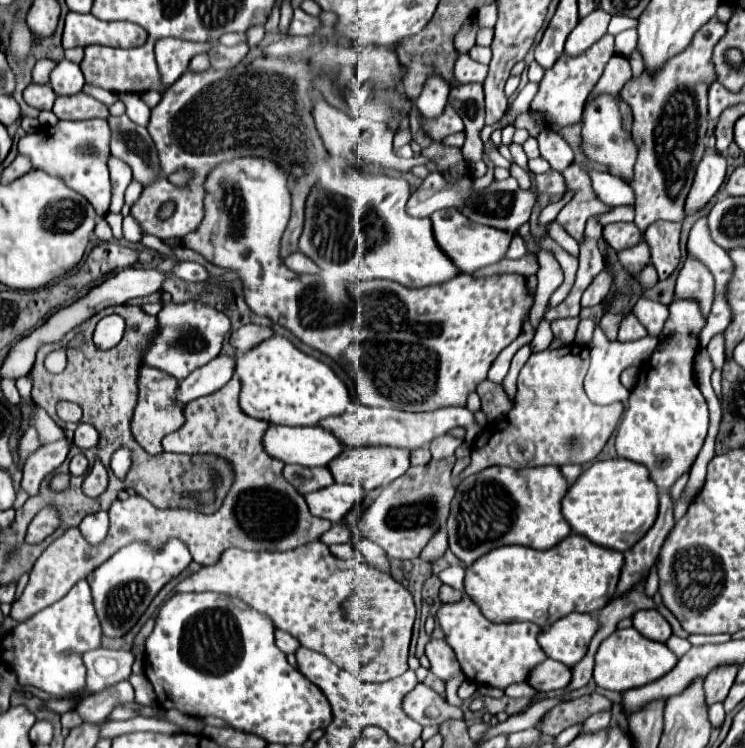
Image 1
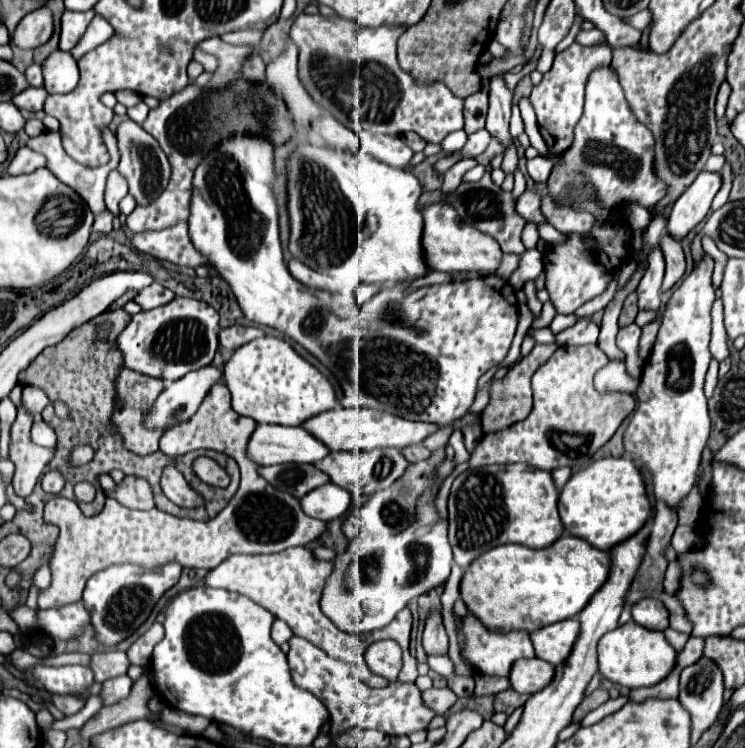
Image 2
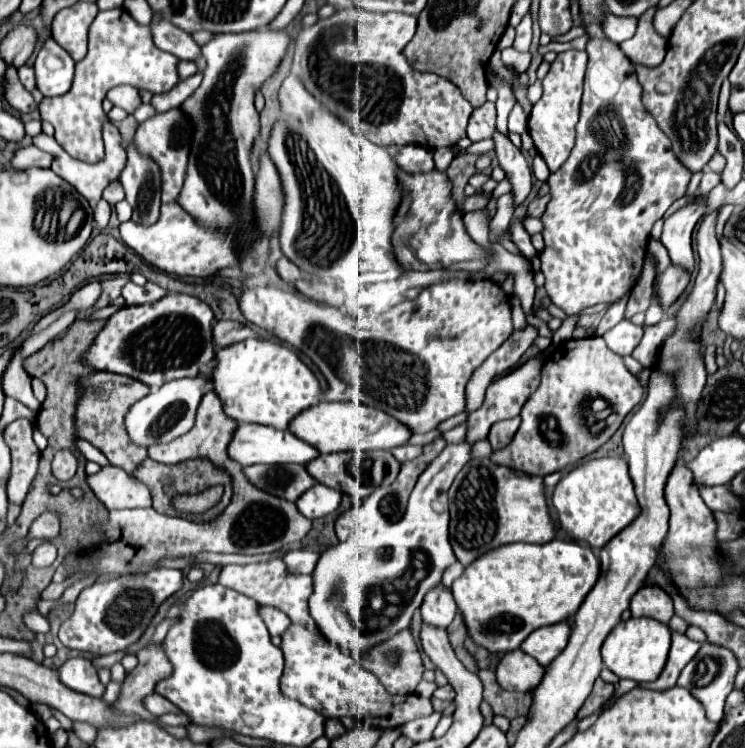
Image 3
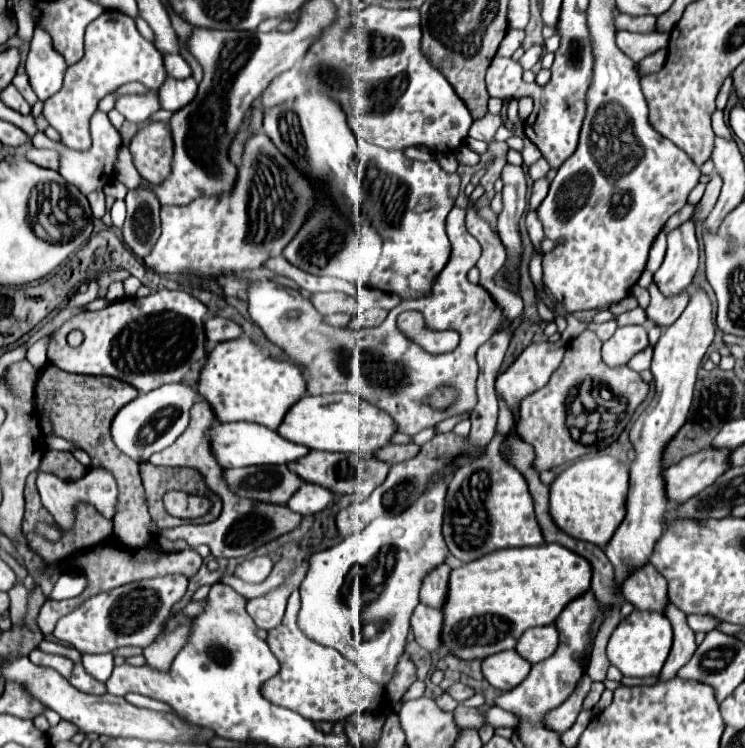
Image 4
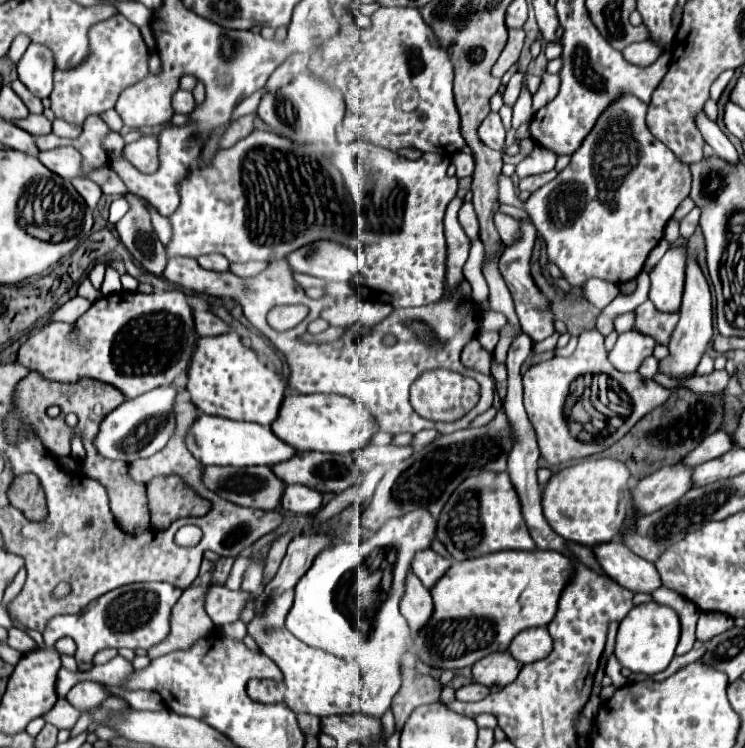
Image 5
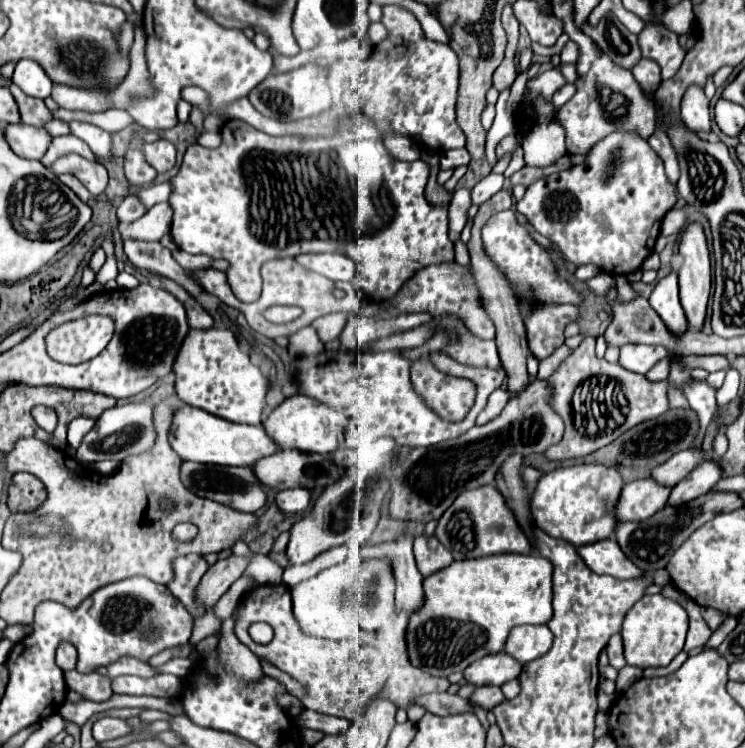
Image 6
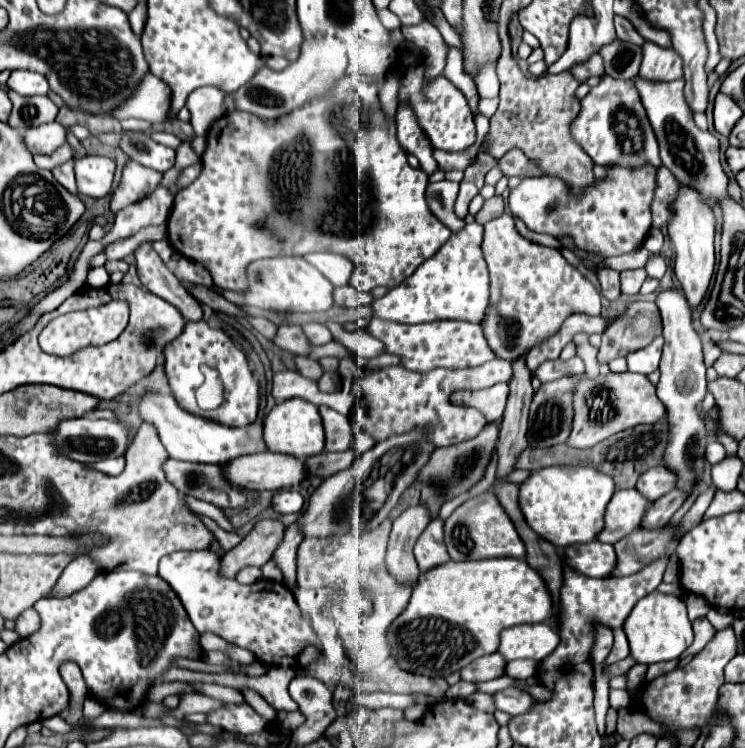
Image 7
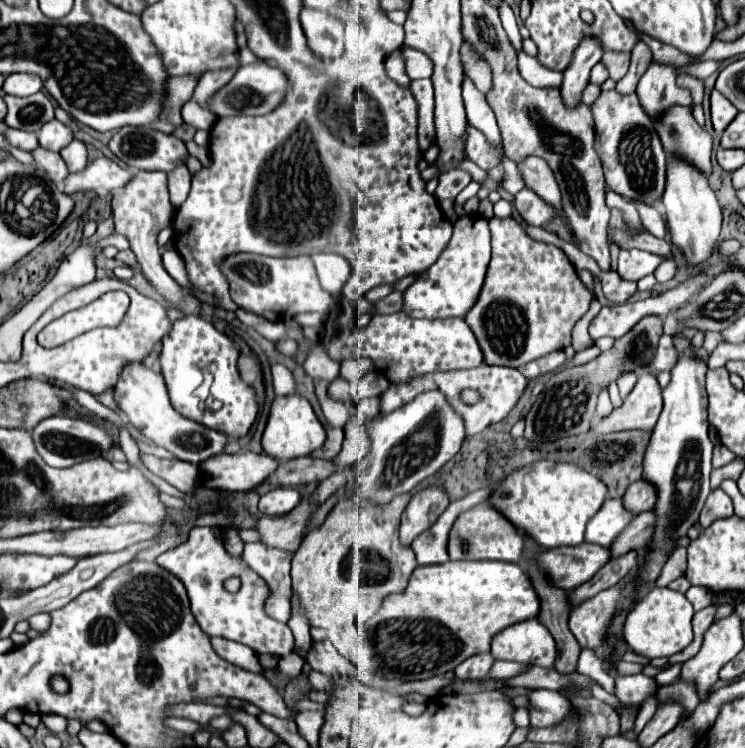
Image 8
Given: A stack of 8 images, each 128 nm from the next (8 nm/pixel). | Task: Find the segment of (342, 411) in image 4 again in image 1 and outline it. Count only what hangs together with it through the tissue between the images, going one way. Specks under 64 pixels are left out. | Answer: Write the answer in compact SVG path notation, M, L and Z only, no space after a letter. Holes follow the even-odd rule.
M354 406L352 410L340 414L340 416L328 416L320 422L320 428L328 430L342 440L344 446L356 448L356 446L394 446L394 448L406 448L406 450L416 450L422 446L428 446L434 438L446 434L452 428L464 428L466 438L480 434L480 424L474 418L474 412L468 408L440 408L436 412L420 412L420 414L410 414L402 410L392 410L392 408L368 408L368 406Z

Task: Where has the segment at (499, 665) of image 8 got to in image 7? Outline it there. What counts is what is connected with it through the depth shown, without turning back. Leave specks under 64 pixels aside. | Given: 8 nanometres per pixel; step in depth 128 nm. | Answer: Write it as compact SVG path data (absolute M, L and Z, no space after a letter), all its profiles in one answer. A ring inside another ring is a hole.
M512 660L512 662L506 662L504 674L510 678L532 678L538 666L540 664L534 660Z

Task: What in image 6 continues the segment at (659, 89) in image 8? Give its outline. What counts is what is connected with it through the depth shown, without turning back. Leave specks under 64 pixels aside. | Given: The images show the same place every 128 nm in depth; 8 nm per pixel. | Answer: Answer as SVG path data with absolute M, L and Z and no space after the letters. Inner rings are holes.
M658 24L644 26L644 30L638 34L638 46L642 50L642 58L658 62L664 80L672 78L680 70L686 56L678 44L678 36Z

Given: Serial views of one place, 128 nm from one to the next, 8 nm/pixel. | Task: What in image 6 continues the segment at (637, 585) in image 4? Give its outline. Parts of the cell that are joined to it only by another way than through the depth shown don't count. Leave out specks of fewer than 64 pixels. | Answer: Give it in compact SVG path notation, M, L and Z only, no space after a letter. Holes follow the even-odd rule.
M614 538L610 540L600 540L596 544L586 544L580 546L578 556L584 560L584 564L596 572L596 574L610 574L614 578L620 580L628 580L628 578L636 578L642 574L640 568L636 568L620 550L620 546L616 544Z

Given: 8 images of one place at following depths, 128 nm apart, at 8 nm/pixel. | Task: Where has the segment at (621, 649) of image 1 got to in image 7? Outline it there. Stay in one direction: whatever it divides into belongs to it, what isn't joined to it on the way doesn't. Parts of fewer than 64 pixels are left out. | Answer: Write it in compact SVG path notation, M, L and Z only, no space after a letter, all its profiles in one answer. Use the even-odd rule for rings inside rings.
M654 592L642 598L624 622L624 632L630 642L630 656L640 664L654 664L678 658L694 640L692 624L686 614L686 604L674 594Z

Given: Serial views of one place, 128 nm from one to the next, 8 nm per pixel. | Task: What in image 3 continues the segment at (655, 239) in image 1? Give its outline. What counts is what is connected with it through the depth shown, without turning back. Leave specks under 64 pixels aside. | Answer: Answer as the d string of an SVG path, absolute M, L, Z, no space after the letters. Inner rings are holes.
M666 268L662 274L658 274L654 278L654 290L656 290L656 300L658 304L668 310L678 298L680 294L686 290L690 282L690 274L688 272L680 272L680 268Z

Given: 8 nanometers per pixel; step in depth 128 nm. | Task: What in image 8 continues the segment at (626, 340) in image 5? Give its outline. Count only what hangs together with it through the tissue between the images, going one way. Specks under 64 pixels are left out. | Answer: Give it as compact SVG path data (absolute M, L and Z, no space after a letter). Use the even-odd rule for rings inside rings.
M664 334L662 340L660 340L660 346L656 350L656 356L654 356L652 364L650 364L650 368L658 370L658 372L660 370L672 370L676 360L678 360L678 352L676 352L676 348L672 344L672 338Z

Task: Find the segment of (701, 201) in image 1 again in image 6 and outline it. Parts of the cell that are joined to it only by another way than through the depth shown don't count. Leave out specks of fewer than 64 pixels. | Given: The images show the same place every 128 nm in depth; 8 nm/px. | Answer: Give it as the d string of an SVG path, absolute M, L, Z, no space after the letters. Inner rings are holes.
M674 270L656 284L650 294L650 306L658 312L674 336L680 336L688 330L688 320L678 298L678 276Z

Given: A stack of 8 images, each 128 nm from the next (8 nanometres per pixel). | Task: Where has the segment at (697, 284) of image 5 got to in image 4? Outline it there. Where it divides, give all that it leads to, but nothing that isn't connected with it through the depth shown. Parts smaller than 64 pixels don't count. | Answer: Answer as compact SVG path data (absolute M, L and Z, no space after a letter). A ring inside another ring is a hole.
M698 288L690 294L690 302L682 312L682 316L662 332L660 342L654 348L650 370L654 374L656 396L630 430L630 442L634 444L638 456L636 462L630 466L630 492L626 502L626 518L622 520L620 528L614 532L612 540L604 548L606 556L610 558L616 570L618 582L624 582L634 568L648 562L648 556L652 554L656 540L664 532L662 524L666 520L668 500L664 500L664 488L660 488L660 468L662 468L660 458L662 458L664 444L672 440L672 436L680 430L680 424L684 424L688 416L696 374L706 350L714 340L714 330L716 326L712 320L710 298L704 290Z

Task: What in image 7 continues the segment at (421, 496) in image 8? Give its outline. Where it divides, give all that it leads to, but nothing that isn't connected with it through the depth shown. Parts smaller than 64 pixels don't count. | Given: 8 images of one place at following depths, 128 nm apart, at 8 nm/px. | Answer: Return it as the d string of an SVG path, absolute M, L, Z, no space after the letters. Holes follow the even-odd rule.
M418 504L406 508L392 526L386 564L392 576L396 576L400 582L408 582L410 586L416 584L416 578L420 574L412 548L424 528L430 524L430 520L430 510L424 504Z

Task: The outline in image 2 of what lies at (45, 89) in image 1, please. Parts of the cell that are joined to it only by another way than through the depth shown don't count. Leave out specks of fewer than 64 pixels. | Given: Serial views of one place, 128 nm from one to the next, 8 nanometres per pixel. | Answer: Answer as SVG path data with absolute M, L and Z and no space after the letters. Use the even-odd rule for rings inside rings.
M28 88L28 90L20 92L20 94L16 94L16 96L12 98L12 102L14 102L20 110L38 112L38 110L42 110L46 96L48 96L48 94L44 92L44 88Z

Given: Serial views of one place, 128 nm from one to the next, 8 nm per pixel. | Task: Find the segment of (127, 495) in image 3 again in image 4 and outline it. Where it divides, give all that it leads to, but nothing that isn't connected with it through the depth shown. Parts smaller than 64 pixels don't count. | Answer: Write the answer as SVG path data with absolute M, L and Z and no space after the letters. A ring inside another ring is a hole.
M88 470L88 474L82 476L78 482L64 482L64 480L60 480L54 474L38 472L38 488L40 488L40 496L42 496L44 508L54 516L54 520L58 522L60 530L70 530L72 528L72 524L74 524L74 510L76 510L78 504L90 504L96 510L100 510L106 518L114 516L118 488L116 488L116 482L112 480L110 472Z

